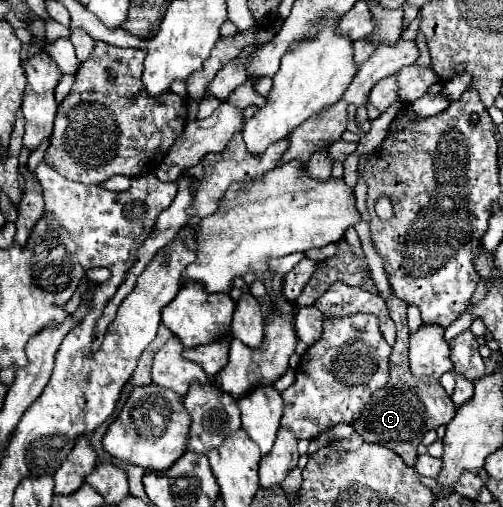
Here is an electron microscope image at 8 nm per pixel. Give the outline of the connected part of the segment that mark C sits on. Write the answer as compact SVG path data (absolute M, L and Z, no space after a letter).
M393 293L385 299L391 319L397 325L397 341L393 345L393 353L389 359L389 381L385 387L377 389L373 393L369 405L365 405L361 417L357 421L351 421L351 427L355 433L363 437L365 443L379 443L395 451L405 463L411 463L411 449L417 445L425 429L433 429L437 425L447 425L455 417L455 405L451 397L445 393L445 389L439 385L439 381L421 381L413 377L409 371L409 329L407 329L407 303L395 297Z

